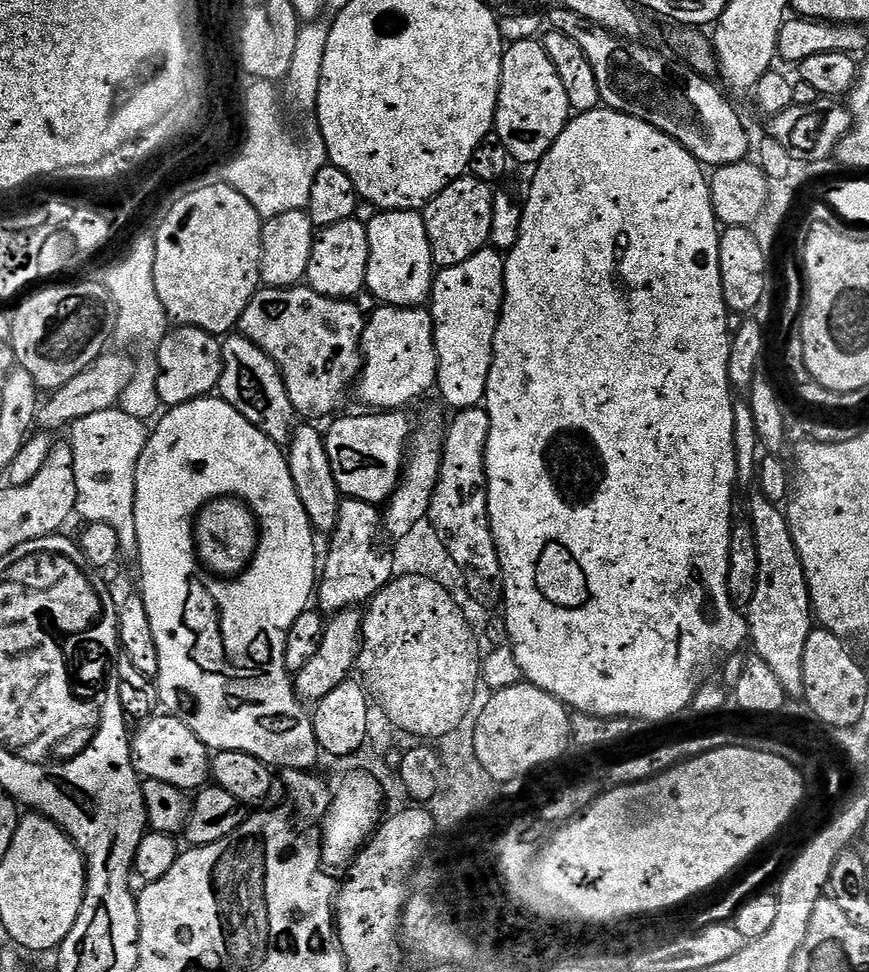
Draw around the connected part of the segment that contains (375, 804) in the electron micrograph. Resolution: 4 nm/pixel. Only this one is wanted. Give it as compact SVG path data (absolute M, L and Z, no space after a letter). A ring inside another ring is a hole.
M362 770L344 775L337 785L333 785L331 806L328 807L327 814L324 815L324 822L321 825L321 863L329 869L340 868L342 870L351 864L357 852L371 839L372 833L381 823L381 808L384 798L380 784L370 771Z

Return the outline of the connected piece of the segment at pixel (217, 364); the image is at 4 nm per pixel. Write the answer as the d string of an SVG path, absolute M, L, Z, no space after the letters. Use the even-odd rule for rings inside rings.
M176 326L169 330L163 340L159 341L156 352L156 389L161 405L168 408L177 408L179 404L185 404L191 400L201 400L204 396L213 395L220 387L220 375L222 374L222 350L221 341L212 333L201 328Z

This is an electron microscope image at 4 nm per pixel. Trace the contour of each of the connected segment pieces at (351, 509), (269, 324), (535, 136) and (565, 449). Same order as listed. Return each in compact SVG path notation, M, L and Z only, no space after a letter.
M341 499L338 510L338 522L336 529L330 534L332 540L328 544L328 557L323 557L322 571L318 576L317 605L321 613L326 616L335 615L347 608L363 605L365 602L377 596L385 585L393 580L392 558L389 549L380 548L380 536L382 537L382 512L378 507L367 504L364 500Z
M264 286L257 290L250 298L246 310L240 316L238 328L242 335L253 340L253 342L276 363L280 371L280 377L284 380L284 385L288 391L288 397L290 398L293 409L295 409L299 415L301 412L304 418L316 418L312 416L328 416L331 412L338 411L339 408L343 406L344 399L348 396L347 388L350 387L352 383L352 387L357 383L358 377L362 372L362 341L364 339L365 323L365 313L360 313L359 306L351 299L335 300L329 296L318 294L314 289L307 286L297 286L295 288L270 288Z
M529 38L509 43L504 49L502 62L502 78L500 93L496 107L496 122L494 135L506 146L509 157L520 164L535 165L554 146L558 134L568 125L570 109L566 90L562 87L562 78L558 78L558 70L554 70L554 62L546 54L543 43L539 39Z
M560 428L548 436L548 444L544 444L544 477L546 483L552 484L556 492L557 508L588 508L604 484L608 484L608 460L604 460L604 452L600 452L600 444L596 444L596 436L588 432L588 428Z

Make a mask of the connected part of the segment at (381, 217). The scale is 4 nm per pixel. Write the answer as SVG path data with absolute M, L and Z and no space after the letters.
M380 210L375 215L376 217L372 221L369 219L366 224L368 241L370 242L370 258L366 270L367 291L369 293L372 291L380 299L377 301L384 306L414 308L423 305L429 299L434 279L432 247L430 246L430 238L426 234L423 215L416 210L406 212Z

